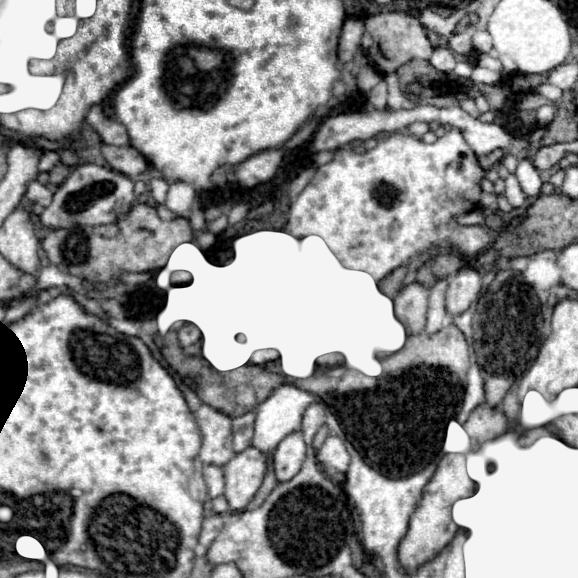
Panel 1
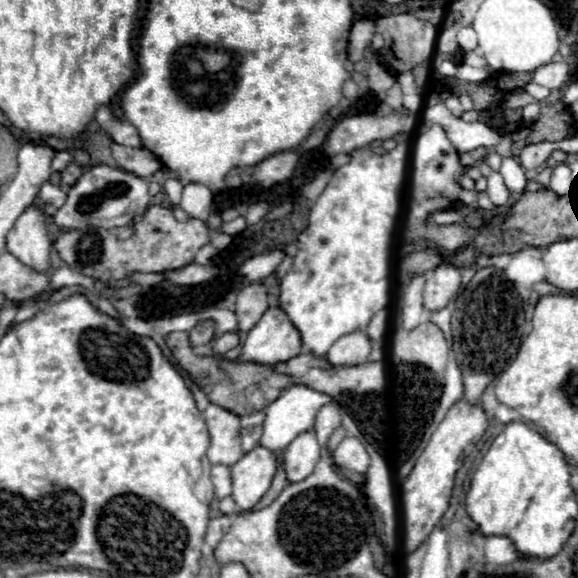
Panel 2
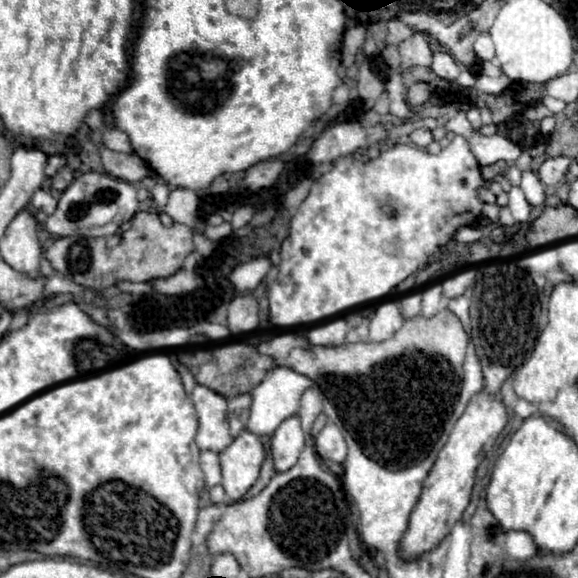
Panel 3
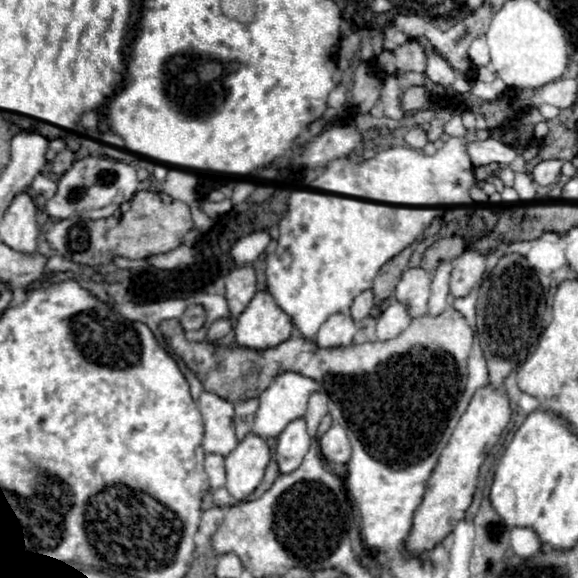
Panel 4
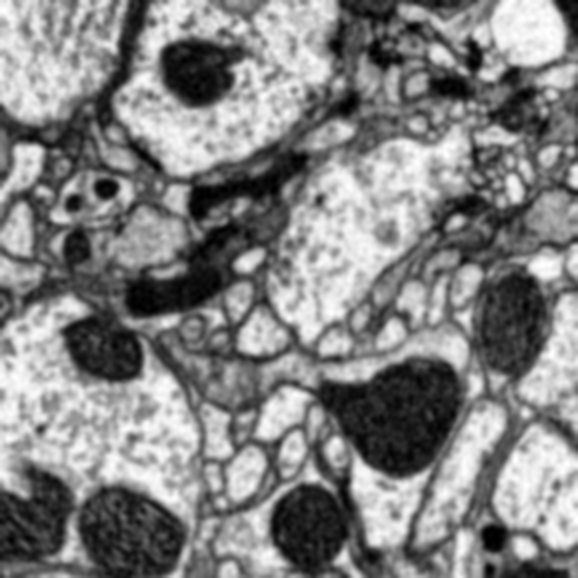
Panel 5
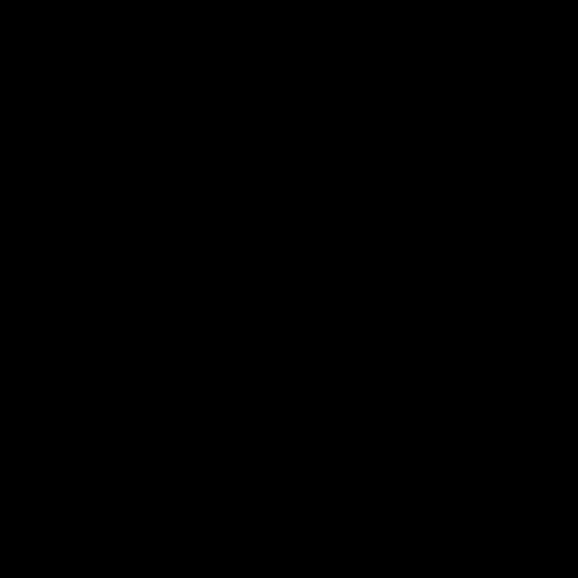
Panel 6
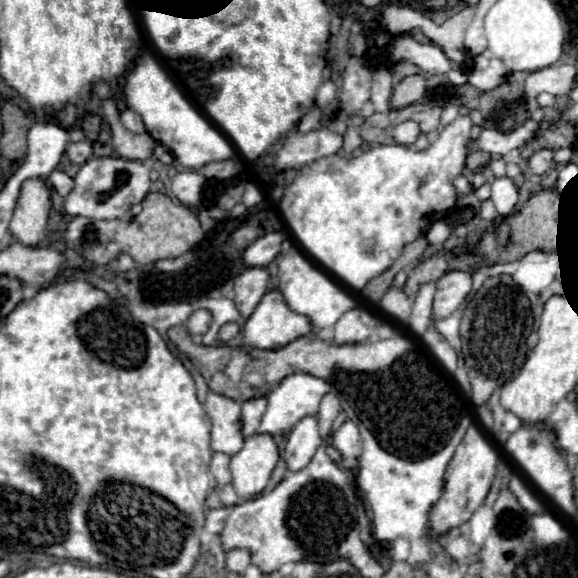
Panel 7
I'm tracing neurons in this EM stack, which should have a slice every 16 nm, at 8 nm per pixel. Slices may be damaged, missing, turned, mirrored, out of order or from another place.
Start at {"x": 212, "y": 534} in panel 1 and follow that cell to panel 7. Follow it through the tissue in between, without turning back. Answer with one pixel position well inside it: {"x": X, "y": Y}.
{"x": 216, "y": 519}

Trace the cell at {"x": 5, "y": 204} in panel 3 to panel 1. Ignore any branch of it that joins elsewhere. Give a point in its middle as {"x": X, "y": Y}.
{"x": 24, "y": 161}

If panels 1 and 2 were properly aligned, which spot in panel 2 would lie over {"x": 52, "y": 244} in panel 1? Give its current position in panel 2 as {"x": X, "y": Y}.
{"x": 65, "y": 245}

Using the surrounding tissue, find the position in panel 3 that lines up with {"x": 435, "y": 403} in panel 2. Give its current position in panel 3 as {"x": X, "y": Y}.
{"x": 455, "y": 397}

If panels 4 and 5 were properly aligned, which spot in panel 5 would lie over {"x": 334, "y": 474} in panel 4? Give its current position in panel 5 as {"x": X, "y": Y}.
{"x": 333, "y": 480}

